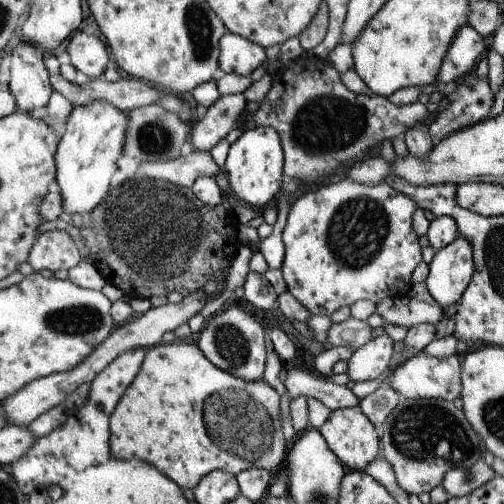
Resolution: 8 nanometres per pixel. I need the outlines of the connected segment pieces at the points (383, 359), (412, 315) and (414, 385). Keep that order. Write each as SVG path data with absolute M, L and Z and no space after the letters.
M385 333L357 348L345 361L345 374L349 378L349 384L380 377L391 359L392 352L393 341Z
M399 299L381 300L376 304L376 313L384 322L409 329L417 324L435 326L443 318L443 310L439 306L411 299L407 304L401 304Z
M421 352L391 370L387 376L387 386L395 390L401 399L439 399L452 402L460 396L460 362L460 356L456 353L445 358L432 358Z

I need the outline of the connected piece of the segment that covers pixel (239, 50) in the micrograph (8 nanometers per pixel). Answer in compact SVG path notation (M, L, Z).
M226 31L219 42L218 72L249 76L266 61L264 49Z

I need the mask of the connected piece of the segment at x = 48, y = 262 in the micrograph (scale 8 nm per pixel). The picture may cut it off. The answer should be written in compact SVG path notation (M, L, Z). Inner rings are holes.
M63 230L38 234L25 260L33 273L39 270L69 270L79 264L79 254L73 240Z

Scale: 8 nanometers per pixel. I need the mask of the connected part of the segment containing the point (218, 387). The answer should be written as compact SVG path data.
M174 340L171 344L145 349L139 371L123 392L109 416L109 451L117 460L147 460L163 476L170 478L181 490L192 489L203 476L213 470L235 475L255 466L267 471L282 466L288 443L281 433L279 396L261 380L245 382L215 366L203 356L195 344Z

